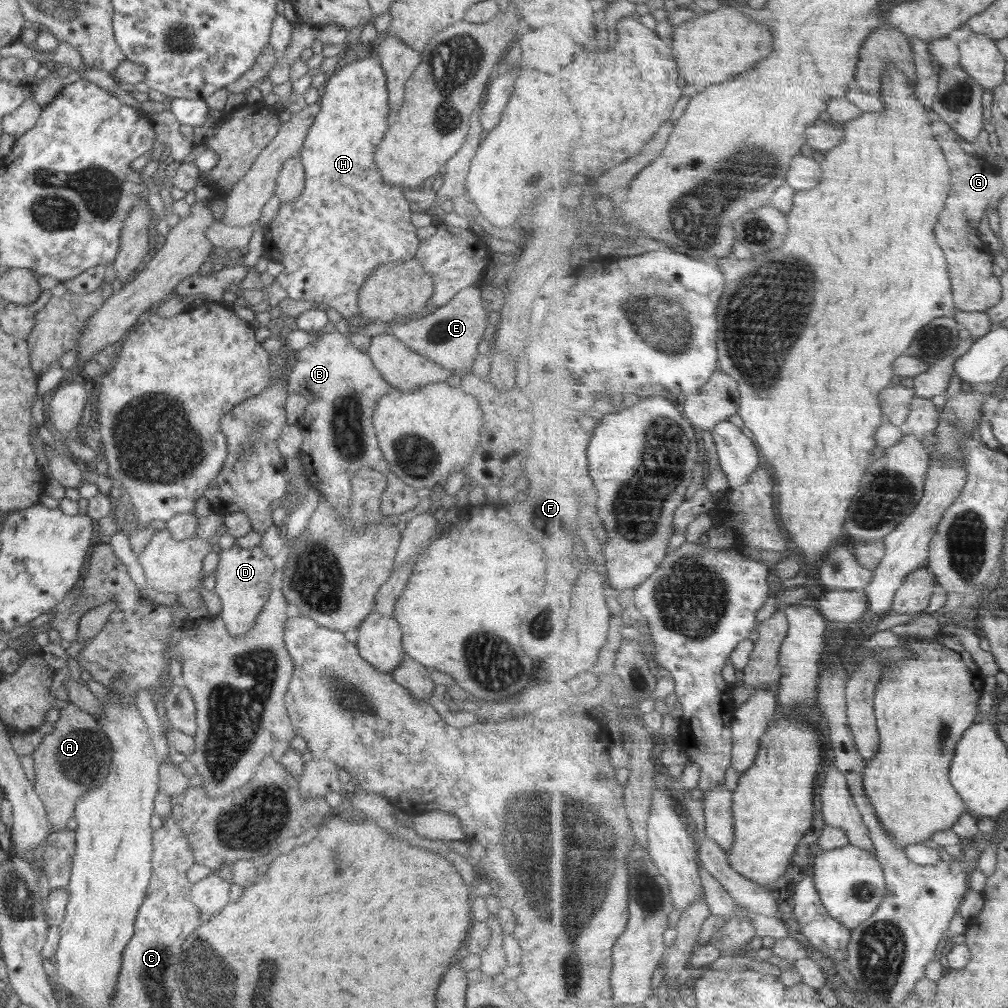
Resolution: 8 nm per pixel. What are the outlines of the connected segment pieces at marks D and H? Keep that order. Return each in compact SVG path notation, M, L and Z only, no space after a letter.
M261 543L255 547L242 548L238 544L219 552L218 570L216 570L216 586L214 592L222 602L219 616L223 618L227 631L234 637L246 634L253 626L259 612L265 607L271 593L268 581L276 569L262 549Z
M365 52L360 54L360 58L348 64L341 64L333 73L327 75L325 85L321 88L321 99L318 104L320 110L315 116L313 125L308 129L305 141L299 152L305 170L305 185L302 194L291 202L282 202L279 206L277 216L264 226L264 251L270 254L272 260L280 262L284 269L276 276L275 280L287 292L287 296L294 300L309 300L323 304L337 310L344 318L352 322L352 317L359 312L357 305L358 289L364 284L366 277L378 267L387 262L405 261L415 258L417 248L419 247L417 228L410 221L411 208L408 201L401 192L401 187L389 183L379 174L376 162L374 162L374 152L386 131L386 122L388 122L388 92L386 92L386 79L383 68L380 66L378 59L373 59Z

